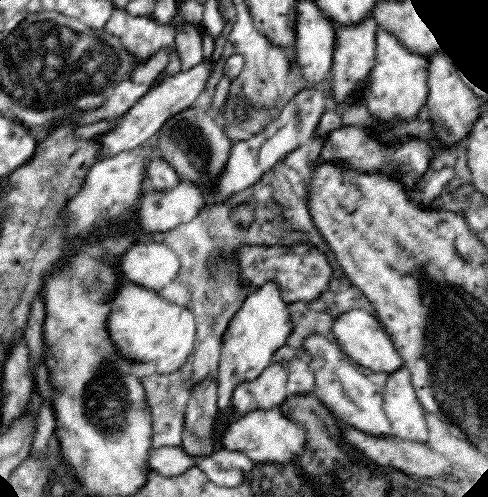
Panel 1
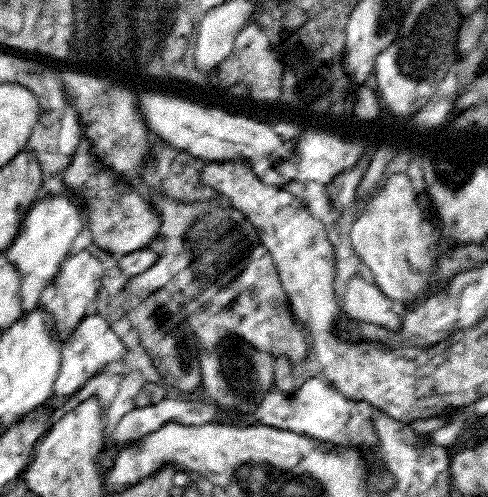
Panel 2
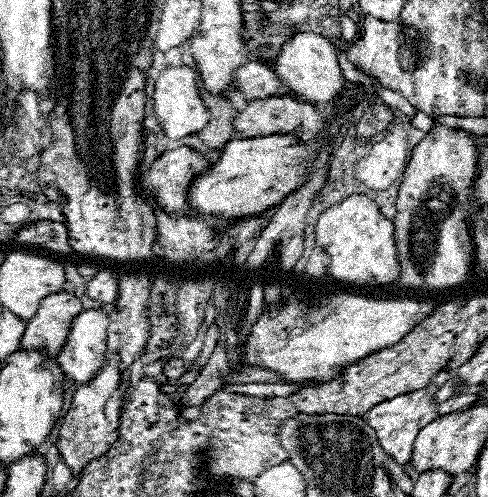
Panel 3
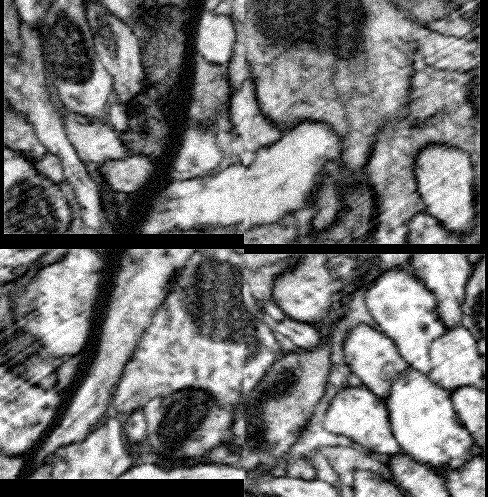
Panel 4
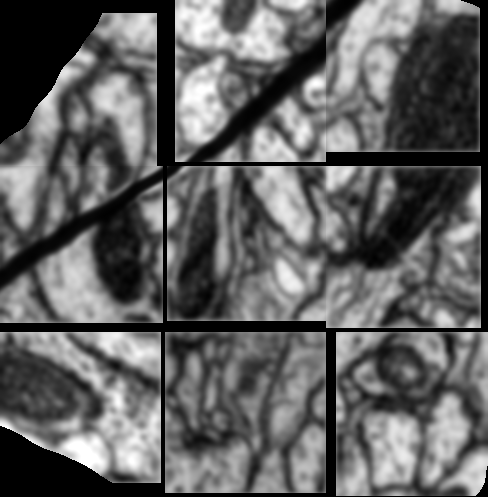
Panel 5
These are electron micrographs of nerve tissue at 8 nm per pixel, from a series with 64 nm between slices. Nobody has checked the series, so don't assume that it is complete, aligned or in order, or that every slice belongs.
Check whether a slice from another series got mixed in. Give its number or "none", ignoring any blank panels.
none

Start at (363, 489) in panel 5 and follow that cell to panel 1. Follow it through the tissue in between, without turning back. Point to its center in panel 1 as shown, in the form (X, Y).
(352, 61)

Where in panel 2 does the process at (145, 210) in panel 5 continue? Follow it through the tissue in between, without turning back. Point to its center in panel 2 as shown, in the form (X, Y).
(362, 302)

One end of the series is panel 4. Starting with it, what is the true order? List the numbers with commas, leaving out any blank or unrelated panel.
4, 2, 1, 3, 5

